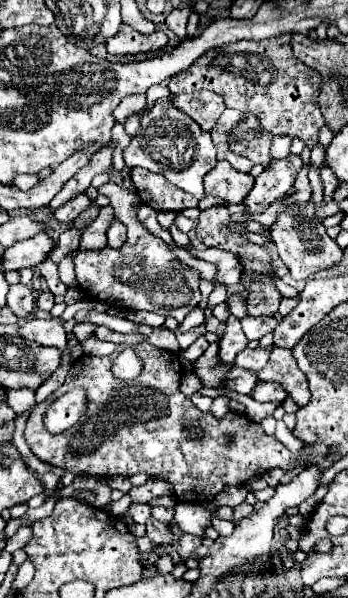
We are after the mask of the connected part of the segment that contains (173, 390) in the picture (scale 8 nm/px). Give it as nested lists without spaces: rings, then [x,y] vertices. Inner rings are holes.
[[[140,343],[136,345],[136,353],[142,359],[142,373],[130,381],[124,383],[120,379],[114,379],[110,373],[112,359],[118,355],[114,351],[112,355],[106,357],[92,357],[92,355],[82,355],[68,371],[64,385],[54,391],[44,403],[38,403],[24,429],[24,439],[32,453],[50,465],[56,465],[64,471],[72,471],[76,475],[96,475],[96,477],[114,477],[114,475],[124,475],[132,477],[136,473],[148,473],[150,477],[162,477],[174,485],[176,491],[180,491],[180,501],[186,503],[206,503],[218,493],[224,491],[228,485],[242,485],[248,483],[252,477],[260,477],[270,469],[282,469],[286,473],[292,473],[296,467],[308,467],[312,453],[318,453],[316,445],[304,447],[298,457],[294,457],[276,437],[270,437],[264,433],[264,429],[250,421],[246,415],[228,411],[222,419],[214,417],[212,413],[200,411],[182,391],[180,391],[180,379],[182,379],[182,367],[178,361],[176,353],[170,353],[166,349],[158,349],[150,343]],[[72,387],[92,387],[92,407],[86,411],[86,417],[82,417],[72,429],[60,433],[60,435],[50,435],[42,423],[42,417],[48,409],[48,405],[58,399],[64,391],[70,391]]]

